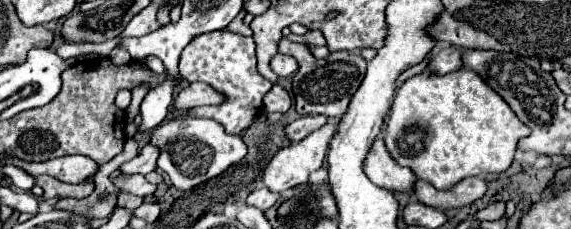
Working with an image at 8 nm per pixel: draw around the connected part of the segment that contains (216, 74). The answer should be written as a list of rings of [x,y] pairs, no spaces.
[[[212,31],[198,35],[190,41],[188,47],[184,47],[180,55],[180,75],[186,81],[204,81],[210,83],[216,91],[226,95],[226,101],[222,105],[214,107],[194,107],[186,111],[186,115],[192,117],[210,117],[228,129],[228,133],[242,133],[254,123],[254,117],[260,113],[260,105],[264,95],[272,89],[272,83],[264,79],[256,69],[256,45],[252,37],[244,37],[232,31]]]

